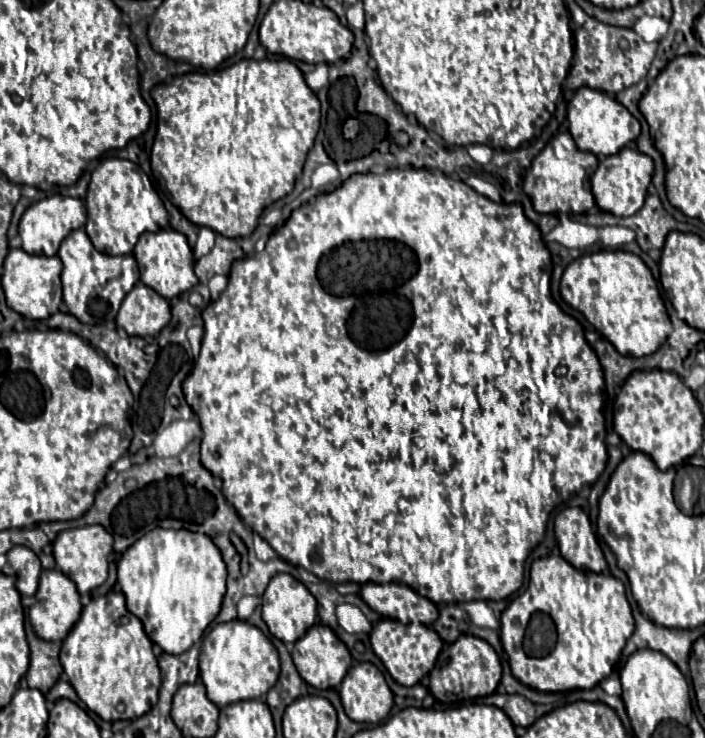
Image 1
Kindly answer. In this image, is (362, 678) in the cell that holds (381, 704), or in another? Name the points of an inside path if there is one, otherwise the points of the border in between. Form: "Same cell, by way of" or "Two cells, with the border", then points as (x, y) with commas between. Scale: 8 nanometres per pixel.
Same cell, by way of (379, 707)

